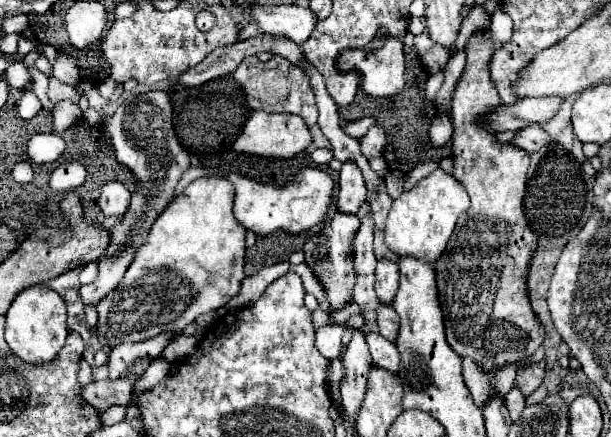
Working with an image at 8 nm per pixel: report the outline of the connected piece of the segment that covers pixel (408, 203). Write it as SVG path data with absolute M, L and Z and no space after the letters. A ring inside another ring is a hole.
M436 169L428 177L420 179L410 191L404 191L398 199L394 199L384 229L386 245L396 255L414 255L432 265L446 249L458 217L466 213L469 206L470 199L462 183L458 183L454 175Z

